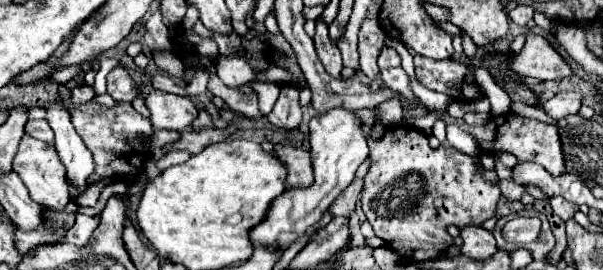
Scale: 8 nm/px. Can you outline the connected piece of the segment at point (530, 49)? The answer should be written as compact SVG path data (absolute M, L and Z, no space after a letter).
M527 35L523 49L511 57L509 63L511 73L535 77L539 81L547 79L563 79L571 75L569 65L561 59L561 55L549 45L549 41L541 35Z

